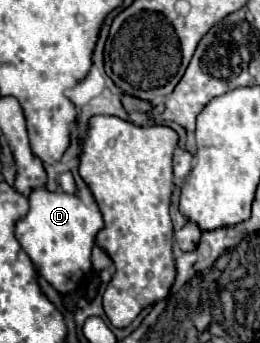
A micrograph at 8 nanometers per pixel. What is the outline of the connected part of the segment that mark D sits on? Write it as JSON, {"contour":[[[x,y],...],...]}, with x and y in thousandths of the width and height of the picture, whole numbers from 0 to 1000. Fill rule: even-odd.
{"contour":[[[131,548],[108,566],[108,589],[115,612],[100,636],[62,653],[62,694],[77,717],[131,764],[146,799],[162,799],[231,857],[292,845],[358,790],[346,735],[377,671],[400,659],[377,601],[323,595],[292,566],[192,560],[177,548]]]}

